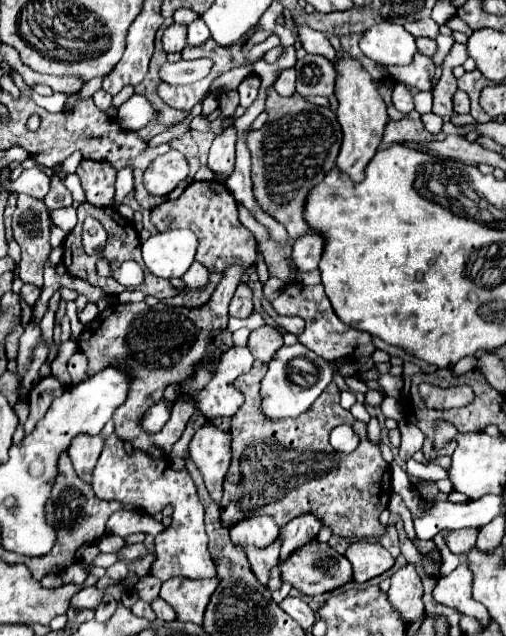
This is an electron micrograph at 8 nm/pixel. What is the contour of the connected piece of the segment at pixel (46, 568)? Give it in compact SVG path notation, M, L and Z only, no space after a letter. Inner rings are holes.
M63 451L63 455L59 455L59 475L57 475L57 479L55 479L55 483L51 487L51 499L47 501L47 523L51 523L55 527L57 541L55 541L55 547L47 555L25 557L23 563L31 571L33 579L41 581L43 575L61 573L65 567L79 561L83 551L89 545L97 543L105 535L107 519L119 509L121 509L121 503L99 499L91 491L91 485L83 483L83 479L79 479L79 475L75 475L71 459L69 459L67 451Z

